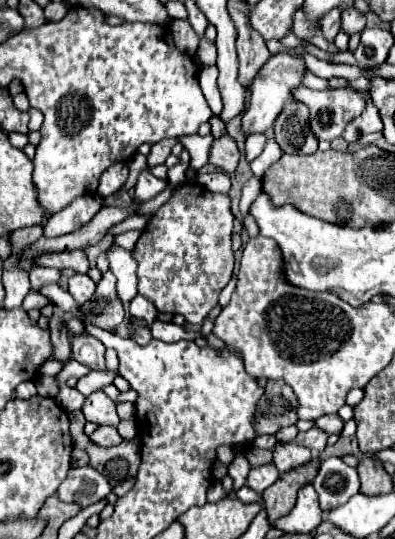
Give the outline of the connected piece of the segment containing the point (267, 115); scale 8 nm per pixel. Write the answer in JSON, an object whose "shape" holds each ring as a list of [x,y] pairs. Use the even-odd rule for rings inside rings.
{"shape":[[[299,39],[299,45],[295,49],[291,49],[289,53],[279,53],[279,55],[271,55],[259,69],[259,73],[255,75],[253,83],[251,83],[251,105],[243,115],[243,131],[245,135],[249,133],[263,133],[265,129],[269,129],[275,123],[275,117],[279,117],[279,113],[283,111],[283,105],[293,99],[293,91],[295,87],[299,87],[303,83],[303,77],[307,73],[307,65],[305,65],[305,55],[309,53],[307,49],[311,47],[311,43],[307,39]]]}

